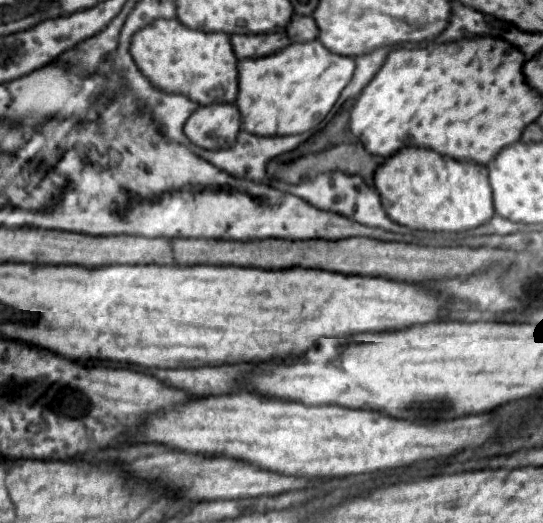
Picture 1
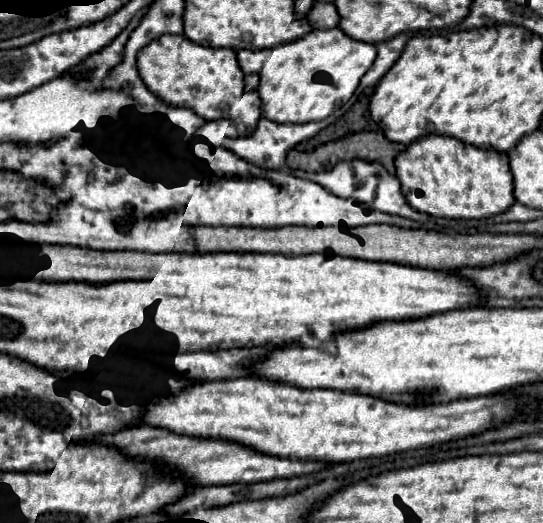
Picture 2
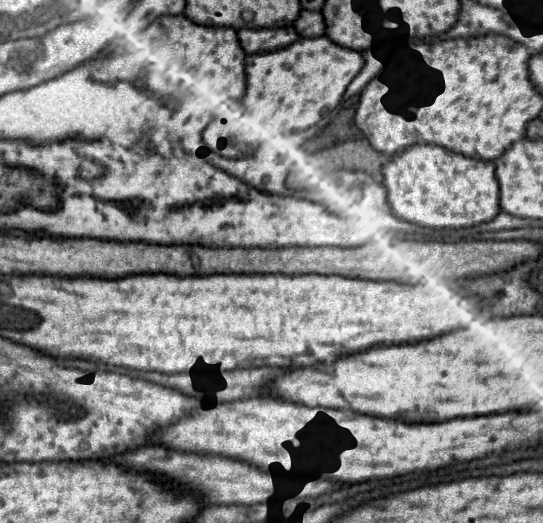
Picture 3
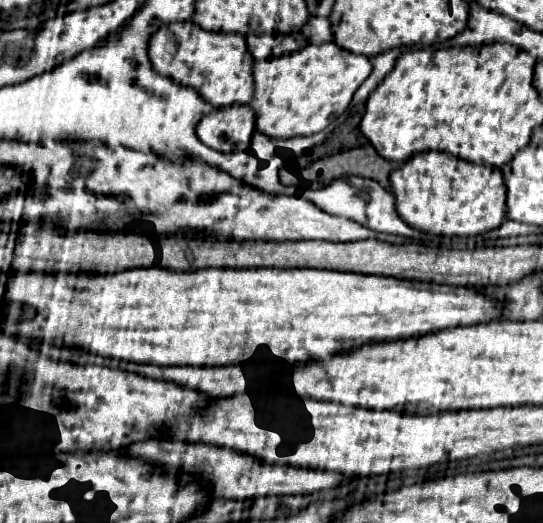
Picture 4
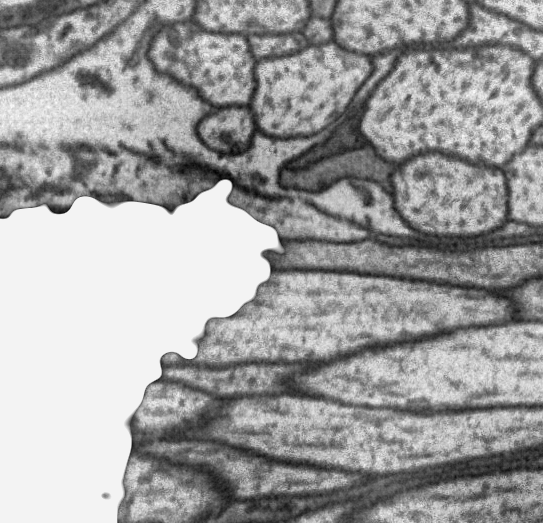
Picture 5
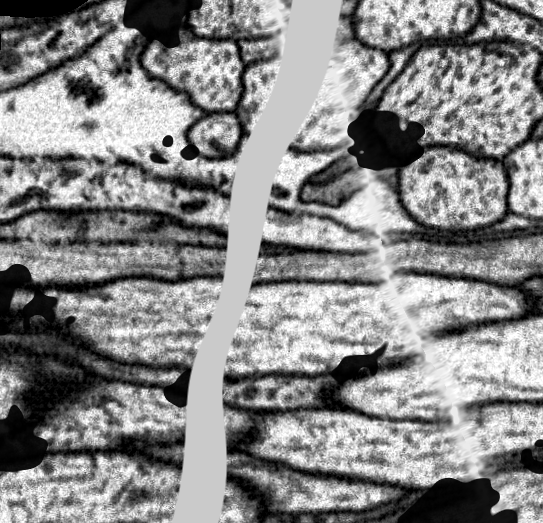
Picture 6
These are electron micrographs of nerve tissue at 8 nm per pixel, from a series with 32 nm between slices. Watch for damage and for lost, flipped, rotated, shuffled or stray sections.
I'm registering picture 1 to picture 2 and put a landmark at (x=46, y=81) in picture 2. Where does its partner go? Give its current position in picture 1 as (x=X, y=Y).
(x=40, y=66)

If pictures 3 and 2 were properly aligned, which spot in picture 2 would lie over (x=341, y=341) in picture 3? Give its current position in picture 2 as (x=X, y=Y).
(x=341, y=321)

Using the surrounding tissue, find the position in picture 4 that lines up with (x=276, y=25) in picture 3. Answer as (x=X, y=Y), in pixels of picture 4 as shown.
(x=283, y=31)

